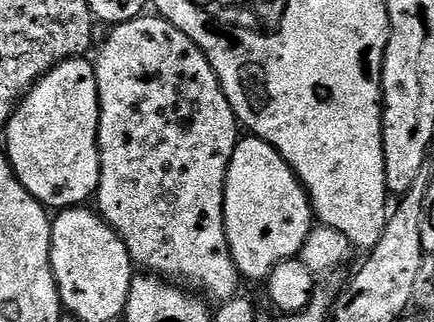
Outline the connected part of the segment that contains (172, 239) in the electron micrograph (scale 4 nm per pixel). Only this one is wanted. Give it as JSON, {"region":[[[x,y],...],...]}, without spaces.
{"region":[[[138,16],[129,22],[116,23],[110,29],[113,31],[106,36],[105,43],[101,46],[101,55],[95,58],[97,99],[101,109],[101,119],[97,125],[97,147],[101,153],[101,175],[95,195],[95,203],[97,202],[98,206],[96,209],[105,219],[105,223],[123,240],[134,267],[141,269],[142,266],[145,269],[142,271],[148,272],[150,275],[160,276],[185,288],[192,288],[204,295],[206,299],[220,304],[226,302],[228,298],[238,297],[240,290],[237,289],[243,285],[242,276],[233,263],[225,231],[225,181],[227,180],[227,168],[231,164],[231,156],[239,141],[239,133],[237,134],[239,123],[223,92],[221,81],[217,79],[217,73],[211,68],[209,57],[166,18],[145,17]]]}

